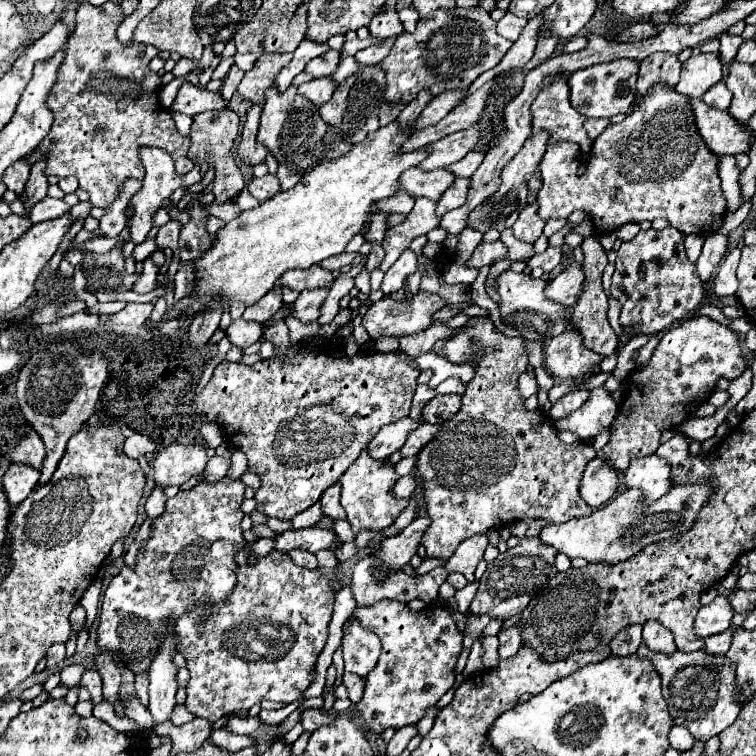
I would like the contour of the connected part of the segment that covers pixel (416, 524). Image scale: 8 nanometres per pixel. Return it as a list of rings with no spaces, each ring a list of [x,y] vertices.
[[[418,516],[408,528],[404,528],[404,532],[400,536],[386,538],[382,548],[376,550],[374,556],[380,556],[380,562],[384,564],[384,568],[400,570],[416,554],[420,540],[422,540],[428,526],[430,526],[430,518]]]

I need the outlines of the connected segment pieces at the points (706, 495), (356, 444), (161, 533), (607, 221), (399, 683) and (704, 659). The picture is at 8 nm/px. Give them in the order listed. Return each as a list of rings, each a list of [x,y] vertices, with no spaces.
[[[710,482],[682,484],[682,486],[674,486],[660,500],[652,504],[644,504],[644,494],[640,490],[626,489],[600,510],[594,510],[588,518],[568,520],[564,524],[548,524],[542,530],[540,540],[554,546],[558,552],[570,558],[580,556],[592,564],[600,562],[600,564],[614,566],[618,562],[636,556],[650,544],[688,532],[696,524],[698,512],[702,510],[702,506],[706,506],[712,492],[714,488]]]
[[[284,320],[268,326],[264,340],[274,344],[276,354],[272,358],[260,360],[252,366],[232,364],[226,360],[220,362],[210,382],[192,402],[192,410],[206,412],[208,420],[224,420],[226,440],[248,456],[248,466],[262,478],[262,486],[254,494],[256,510],[272,518],[292,520],[296,514],[316,504],[326,488],[338,482],[382,426],[408,416],[420,368],[412,360],[398,358],[394,352],[358,352],[352,358],[334,358],[334,352],[340,348],[330,340],[326,340],[322,348],[320,344],[310,350],[304,346],[300,348],[300,344],[294,346]]]
[[[220,480],[216,484],[210,484],[210,482],[200,482],[196,488],[192,490],[180,490],[174,498],[170,498],[166,502],[166,512],[162,516],[158,516],[152,524],[152,538],[146,542],[144,550],[138,554],[138,564],[134,570],[130,570],[128,566],[122,568],[122,572],[118,576],[112,578],[112,582],[108,584],[106,592],[104,592],[104,598],[102,598],[102,612],[100,612],[100,626],[98,626],[98,648],[100,650],[110,650],[114,652],[134,674],[140,674],[140,672],[148,672],[148,660],[152,660],[152,656],[156,656],[156,644],[160,644],[160,624],[168,624],[168,620],[172,620],[172,626],[176,624],[176,620],[188,612],[188,608],[196,606],[196,604],[206,604],[206,602],[220,602],[220,600],[226,600],[226,596],[232,592],[234,584],[236,584],[236,564],[234,564],[234,554],[246,546],[246,540],[242,536],[242,528],[240,528],[240,522],[244,518],[244,512],[240,510],[240,504],[244,500],[244,490],[246,490],[246,484],[240,482],[240,480]]]
[[[666,84],[652,86],[652,90],[636,102],[632,112],[620,124],[610,124],[596,138],[586,172],[582,176],[576,174],[578,162],[574,162],[574,158],[576,158],[574,142],[554,142],[548,146],[540,162],[542,188],[538,192],[538,206],[540,216],[544,220],[566,218],[570,216],[570,212],[582,210],[592,216],[594,228],[600,234],[614,232],[628,222],[640,222],[640,220],[652,222],[654,218],[666,218],[682,234],[698,234],[698,236],[712,236],[722,224],[726,212],[726,198],[720,190],[720,176],[718,176],[720,160],[716,154],[708,150],[708,146],[698,134],[690,98],[678,94],[674,88]]]
[[[380,600],[372,606],[356,606],[353,612],[361,626],[370,628],[382,640],[382,654],[376,668],[366,678],[362,700],[356,704],[362,718],[374,732],[416,724],[426,708],[434,706],[452,686],[454,668],[462,652],[462,634],[442,604],[430,604],[422,612],[412,612],[406,604]]]
[[[644,642],[638,648],[640,656],[650,658],[662,678],[662,694],[668,702],[670,716],[674,724],[686,726],[696,740],[710,740],[712,736],[726,730],[740,714],[742,702],[736,698],[736,664],[726,656],[714,656],[704,650],[674,654],[652,652]]]

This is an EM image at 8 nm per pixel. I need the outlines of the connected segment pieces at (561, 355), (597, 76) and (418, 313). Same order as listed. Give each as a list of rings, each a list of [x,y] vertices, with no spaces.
[[[568,328],[550,340],[546,346],[546,356],[544,356],[544,370],[554,378],[554,380],[566,380],[566,378],[580,378],[588,368],[594,364],[600,364],[602,356],[594,354],[592,350],[586,350],[582,346],[580,334]]]
[[[614,60],[614,64],[598,64],[588,70],[580,70],[570,76],[570,102],[586,118],[610,118],[614,114],[626,114],[636,100],[636,78],[638,62],[634,60]]]
[[[424,290],[404,300],[388,296],[368,308],[362,324],[374,340],[380,336],[410,336],[430,328],[434,312],[438,312],[444,304],[446,302],[442,298]]]

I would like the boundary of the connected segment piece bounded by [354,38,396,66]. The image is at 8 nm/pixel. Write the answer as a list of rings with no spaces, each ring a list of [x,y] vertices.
[[[388,38],[382,46],[372,46],[372,48],[360,50],[360,52],[354,56],[354,60],[356,60],[360,66],[376,66],[376,64],[380,64],[380,62],[388,56],[388,52],[390,52],[394,40],[396,40],[396,38]]]

